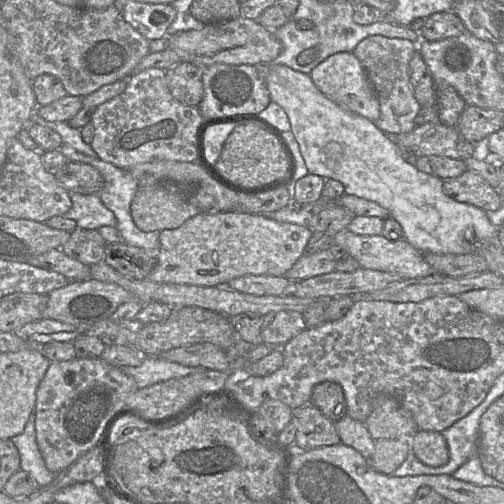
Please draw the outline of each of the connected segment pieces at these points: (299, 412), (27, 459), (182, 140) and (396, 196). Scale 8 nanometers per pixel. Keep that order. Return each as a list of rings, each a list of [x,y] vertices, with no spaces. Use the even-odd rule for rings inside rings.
[[[311,404],[293,410],[291,421],[296,426],[296,436],[292,445],[295,452],[341,443],[335,423]]]
[[[33,410],[29,415],[24,431],[11,440],[20,456],[20,469],[29,473],[39,487],[44,487],[53,481],[55,474],[47,469],[38,448],[35,421],[36,415]]]
[[[150,68],[131,74],[127,78],[126,89],[121,94],[95,108],[91,119],[94,137],[90,145],[99,159],[121,169],[130,169],[137,164],[155,159],[198,161],[197,137],[203,117],[197,107],[185,105],[171,95],[166,83],[165,71]]]
[[[266,64],[263,76],[272,102],[283,108],[288,116],[291,132],[299,144],[308,172],[339,181],[344,193],[373,201],[385,208],[389,217],[396,220],[403,232],[403,239],[422,253],[473,254],[483,244],[493,244],[497,232],[484,210],[458,202],[443,191],[443,180],[434,174],[419,171],[407,163],[399,146],[380,131],[374,122],[353,114],[326,97],[313,83],[310,76],[282,64]]]

